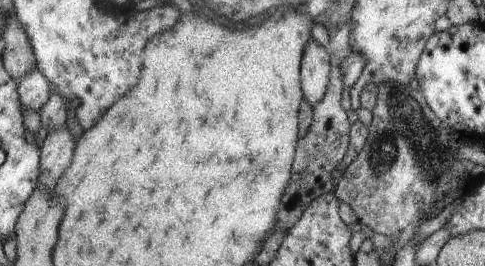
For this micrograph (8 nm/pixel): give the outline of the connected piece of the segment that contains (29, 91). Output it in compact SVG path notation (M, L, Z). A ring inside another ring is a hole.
M39 65L19 81L19 93L23 99L23 107L27 107L27 109L41 111L45 107L45 103L49 101L51 91L53 91L51 81L41 71Z

